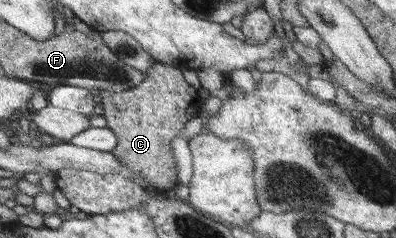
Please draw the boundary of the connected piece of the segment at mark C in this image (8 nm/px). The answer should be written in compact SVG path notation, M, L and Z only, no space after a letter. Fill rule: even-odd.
M156 62L144 73L142 84L125 95L103 94L103 116L118 135L118 146L112 152L132 177L142 175L148 186L169 190L180 183L180 168L172 153L172 140L188 126L188 120L198 118L203 99L198 89L184 80L182 69Z

